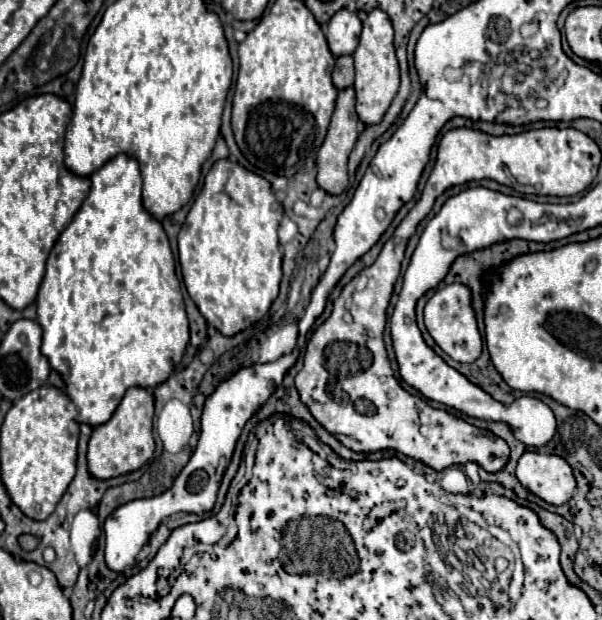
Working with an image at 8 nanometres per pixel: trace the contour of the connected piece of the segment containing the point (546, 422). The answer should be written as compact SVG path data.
M537 397L515 399L513 407L503 409L501 421L509 423L515 437L529 447L541 447L555 435L555 415Z

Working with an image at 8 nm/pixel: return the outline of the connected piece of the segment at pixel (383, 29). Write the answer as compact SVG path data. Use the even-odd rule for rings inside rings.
M373 9L363 21L363 33L359 47L353 53L355 59L355 91L357 91L357 115L365 125L381 123L393 97L399 89L399 65L393 47L393 25L383 9Z

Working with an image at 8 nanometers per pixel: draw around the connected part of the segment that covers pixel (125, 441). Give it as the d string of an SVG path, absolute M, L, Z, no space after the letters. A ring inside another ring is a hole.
M131 387L131 389L127 389L123 401L119 403L119 407L111 415L111 419L107 423L93 427L93 435L89 439L89 451L87 451L89 471L93 477L109 479L109 477L117 477L121 473L137 471L147 459L151 459L151 455L155 451L153 405L155 405L155 397L153 397L151 389Z

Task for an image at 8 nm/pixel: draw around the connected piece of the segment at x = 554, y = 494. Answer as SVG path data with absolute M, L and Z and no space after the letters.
M527 451L517 463L517 479L525 489L551 505L563 505L571 499L577 483L571 465L563 457L539 455Z

